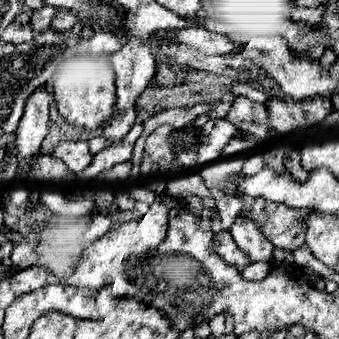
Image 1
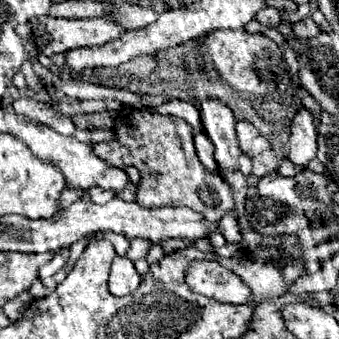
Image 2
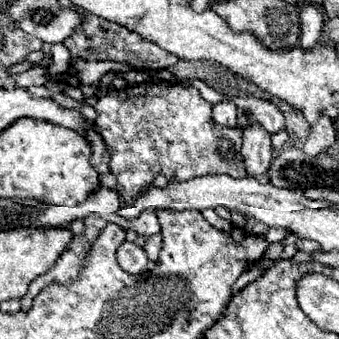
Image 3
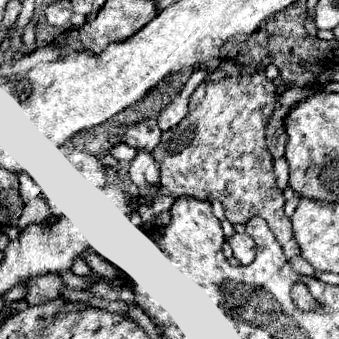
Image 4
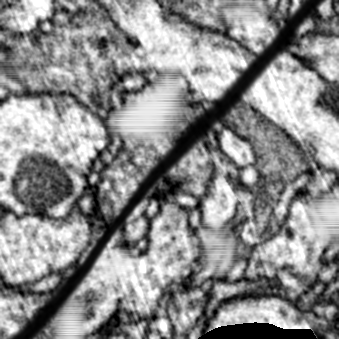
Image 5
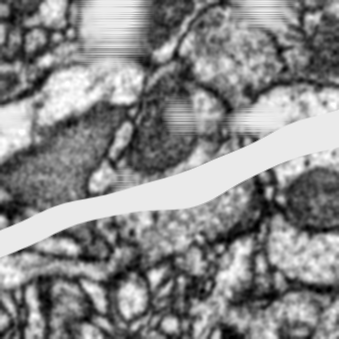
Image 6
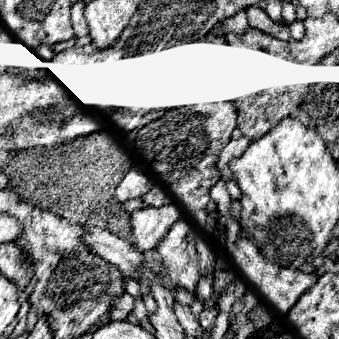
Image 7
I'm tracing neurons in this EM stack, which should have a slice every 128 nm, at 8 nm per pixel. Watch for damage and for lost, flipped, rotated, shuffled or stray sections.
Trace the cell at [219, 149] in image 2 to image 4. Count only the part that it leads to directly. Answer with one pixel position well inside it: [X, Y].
[145, 171]

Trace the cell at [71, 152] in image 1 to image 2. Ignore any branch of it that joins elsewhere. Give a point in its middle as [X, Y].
[249, 140]

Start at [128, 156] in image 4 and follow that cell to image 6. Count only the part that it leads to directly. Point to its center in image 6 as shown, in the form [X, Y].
[106, 226]

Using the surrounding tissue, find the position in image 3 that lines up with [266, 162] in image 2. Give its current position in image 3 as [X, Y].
[287, 128]

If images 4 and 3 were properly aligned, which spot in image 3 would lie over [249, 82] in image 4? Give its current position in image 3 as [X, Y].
[136, 90]

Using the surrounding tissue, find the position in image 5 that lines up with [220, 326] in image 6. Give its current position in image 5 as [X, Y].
[118, 286]

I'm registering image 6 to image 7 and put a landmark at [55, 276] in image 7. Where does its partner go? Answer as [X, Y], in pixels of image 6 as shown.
[42, 288]

